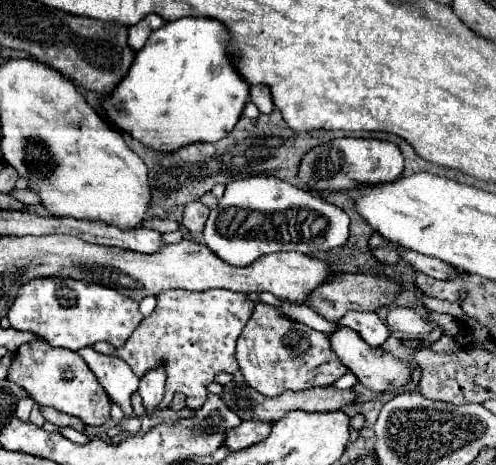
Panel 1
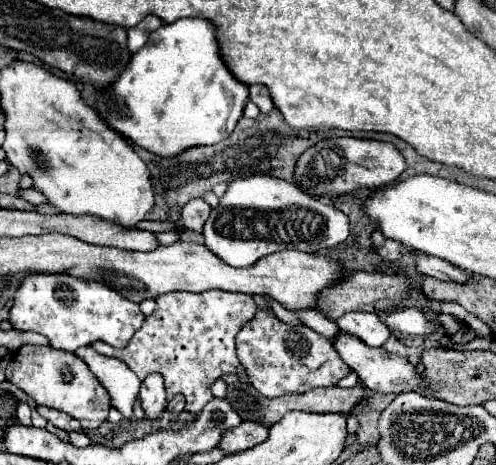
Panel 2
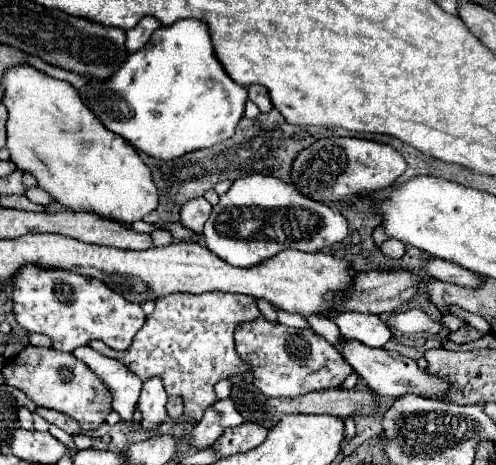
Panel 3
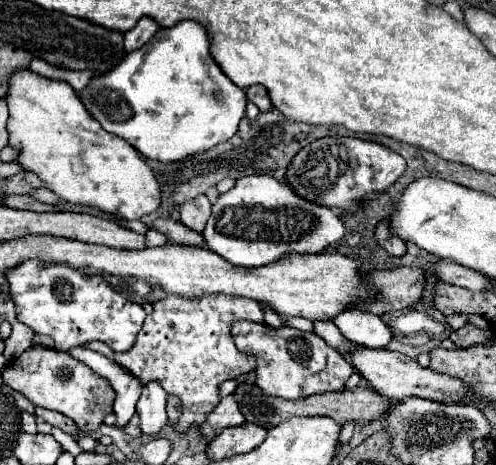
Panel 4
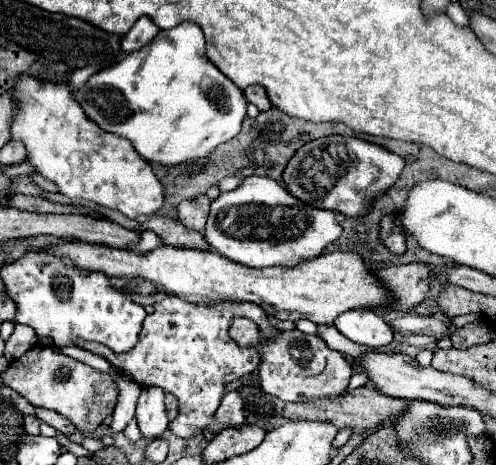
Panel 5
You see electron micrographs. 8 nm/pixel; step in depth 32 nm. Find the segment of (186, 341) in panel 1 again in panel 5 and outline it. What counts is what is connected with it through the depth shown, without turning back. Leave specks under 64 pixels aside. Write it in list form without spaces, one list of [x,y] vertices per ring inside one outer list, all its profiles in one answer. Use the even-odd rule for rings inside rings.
[[[170,296],[170,298],[162,300],[162,302],[158,302],[154,306],[154,312],[146,316],[144,326],[142,326],[142,332],[140,332],[140,340],[138,340],[138,344],[130,352],[116,354],[116,352],[112,352],[108,346],[104,346],[100,342],[88,342],[88,344],[78,344],[78,346],[86,348],[86,350],[90,350],[94,354],[100,354],[100,356],[108,358],[114,366],[118,366],[120,370],[124,370],[130,378],[138,380],[140,386],[154,384],[154,386],[160,386],[166,392],[174,394],[178,398],[178,402],[180,402],[180,406],[178,406],[180,408],[180,414],[172,422],[172,428],[174,428],[174,434],[176,436],[188,438],[196,430],[210,428],[212,432],[220,432],[222,428],[226,428],[226,426],[220,426],[220,424],[214,424],[212,422],[212,416],[214,416],[214,412],[220,406],[220,400],[224,396],[224,384],[226,382],[232,382],[232,380],[238,380],[244,374],[250,374],[250,372],[254,372],[258,368],[258,362],[260,362],[258,352],[252,350],[252,348],[238,348],[238,344],[234,344],[234,340],[228,336],[230,322],[234,318],[238,318],[238,316],[248,318],[248,320],[254,320],[260,326],[260,330],[262,330],[262,334],[266,338],[270,338],[270,336],[274,336],[278,332],[274,326],[268,324],[266,312],[258,304],[254,304],[254,302],[226,302],[224,300],[224,302],[218,302],[214,306],[202,304],[202,308],[194,308],[190,302],[186,302],[182,298]]]

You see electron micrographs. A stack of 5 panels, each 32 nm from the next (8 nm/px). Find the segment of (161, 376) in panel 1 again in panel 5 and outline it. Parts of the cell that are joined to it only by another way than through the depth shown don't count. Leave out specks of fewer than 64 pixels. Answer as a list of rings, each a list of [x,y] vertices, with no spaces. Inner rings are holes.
[[[144,386],[136,406],[138,428],[142,436],[156,438],[168,428],[168,416],[164,408],[164,390],[158,386]]]

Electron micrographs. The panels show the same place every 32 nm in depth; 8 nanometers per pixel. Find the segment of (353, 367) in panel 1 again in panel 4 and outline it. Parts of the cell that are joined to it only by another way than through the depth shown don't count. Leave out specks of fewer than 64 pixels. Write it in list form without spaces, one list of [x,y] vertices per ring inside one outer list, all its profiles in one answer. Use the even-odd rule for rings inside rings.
[[[356,346],[348,352],[350,364],[356,368],[356,372],[382,396],[390,400],[402,400],[404,396],[418,396],[426,400],[438,400],[438,402],[460,402],[466,400],[468,386],[458,382],[452,376],[444,376],[438,372],[432,372],[430,368],[420,368],[420,364],[400,352],[390,350],[370,350],[366,346]]]

